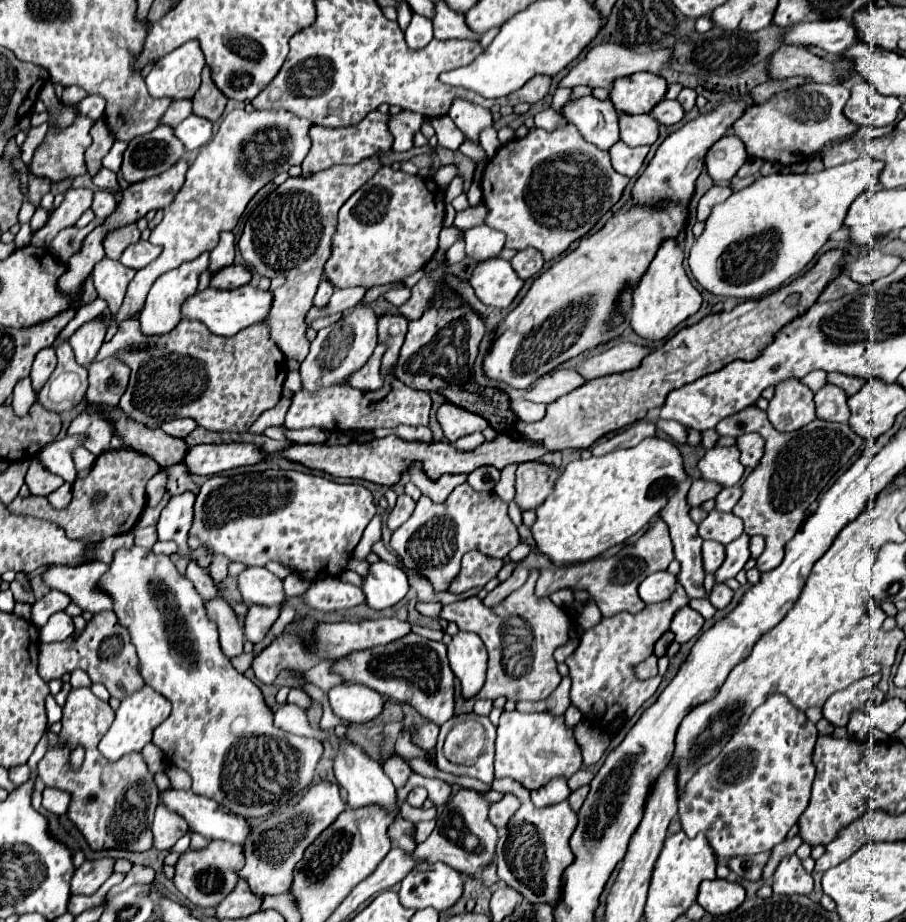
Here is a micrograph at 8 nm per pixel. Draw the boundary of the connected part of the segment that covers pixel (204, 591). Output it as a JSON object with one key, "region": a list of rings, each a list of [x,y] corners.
{"region":[[[190,561],[188,563],[188,569],[186,569],[186,579],[192,581],[194,589],[198,591],[198,595],[202,599],[212,599],[218,595],[218,589],[216,589],[216,583],[212,581],[212,577],[208,575],[206,569],[200,569],[200,565],[196,565],[196,561]]]}

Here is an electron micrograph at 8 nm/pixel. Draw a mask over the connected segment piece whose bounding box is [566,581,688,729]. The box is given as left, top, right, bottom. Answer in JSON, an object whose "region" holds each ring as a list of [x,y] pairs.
{"region":[[[676,581],[676,593],[668,601],[646,605],[640,613],[618,613],[608,619],[602,617],[598,625],[582,633],[578,649],[566,659],[572,677],[570,697],[572,705],[576,705],[594,727],[604,729],[622,713],[632,717],[642,707],[642,703],[654,695],[662,677],[640,681],[634,677],[634,665],[654,653],[654,643],[664,631],[668,631],[670,619],[684,605],[688,605],[688,595]]]}

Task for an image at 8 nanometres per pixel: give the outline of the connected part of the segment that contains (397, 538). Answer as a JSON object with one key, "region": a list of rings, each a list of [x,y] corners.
{"region":[[[462,483],[444,503],[432,503],[422,495],[412,517],[392,533],[390,547],[402,557],[404,565],[426,575],[436,591],[444,591],[458,575],[462,555],[468,553],[462,551],[462,545],[504,559],[518,543],[520,535],[508,517],[508,503],[492,491],[478,493],[468,483]]]}

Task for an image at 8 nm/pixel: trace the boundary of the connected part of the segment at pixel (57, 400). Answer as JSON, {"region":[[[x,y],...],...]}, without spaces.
{"region":[[[68,341],[56,345],[56,355],[58,355],[58,365],[50,381],[46,381],[44,389],[40,389],[38,401],[42,403],[44,409],[62,413],[74,409],[84,399],[84,393],[88,389],[88,373],[82,365],[76,365]]]}

